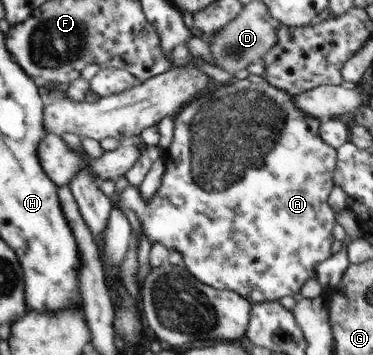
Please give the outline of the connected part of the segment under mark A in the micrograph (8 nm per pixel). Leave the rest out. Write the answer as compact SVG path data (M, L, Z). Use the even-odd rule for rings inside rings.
M244 74L237 76L226 83L213 83L190 103L186 103L175 115L173 141L165 152L164 165L166 171L162 175L160 189L150 201L144 201L137 187L129 186L118 193L116 207L122 211L132 211L141 223L141 231L144 231L146 239L151 243L161 243L169 250L182 254L186 269L206 285L219 290L232 290L248 299L251 304L278 301L282 297L293 296L300 293L302 285L308 279L317 277L316 268L319 263L326 261L331 255L330 247L334 243L332 230L337 226L335 213L328 204L328 195L334 187L333 173L336 167L337 150L324 143L320 137L319 127L321 122L306 113L302 113L294 105L294 96L282 89L272 87L265 79L259 83L248 81Z

